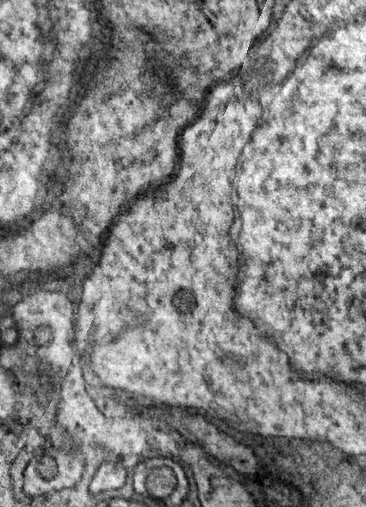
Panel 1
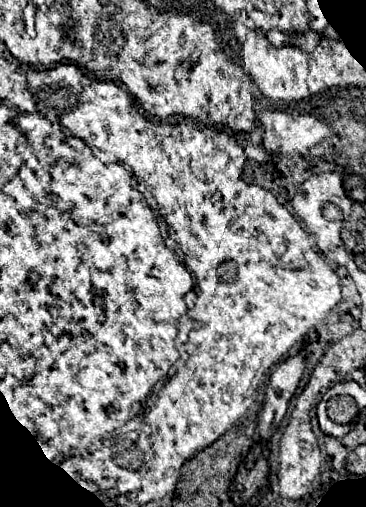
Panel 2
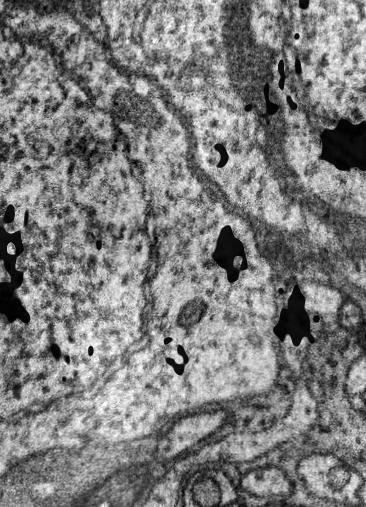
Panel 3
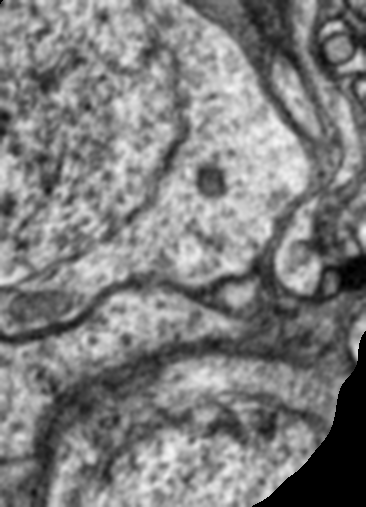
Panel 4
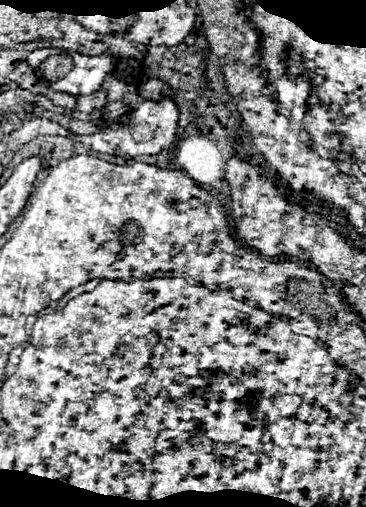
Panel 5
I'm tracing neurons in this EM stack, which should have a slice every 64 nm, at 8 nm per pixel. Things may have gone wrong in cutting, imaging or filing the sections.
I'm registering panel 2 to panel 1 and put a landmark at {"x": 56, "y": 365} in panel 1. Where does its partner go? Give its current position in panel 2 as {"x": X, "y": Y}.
{"x": 340, "y": 244}

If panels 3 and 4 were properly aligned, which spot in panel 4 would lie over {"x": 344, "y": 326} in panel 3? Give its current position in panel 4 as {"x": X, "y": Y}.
{"x": 332, "y": 269}

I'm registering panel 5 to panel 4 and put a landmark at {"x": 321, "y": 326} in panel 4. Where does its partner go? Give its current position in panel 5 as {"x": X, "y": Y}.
{"x": 186, "y": 69}

